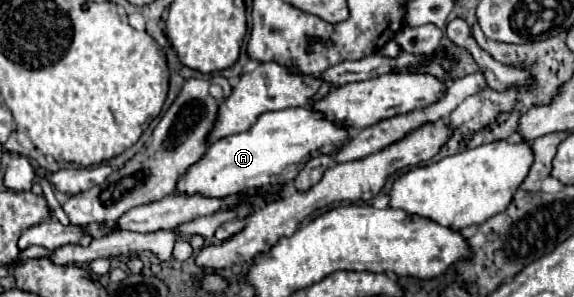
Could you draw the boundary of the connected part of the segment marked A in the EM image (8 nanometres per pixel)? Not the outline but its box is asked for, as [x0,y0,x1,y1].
[176,106,350,198]

